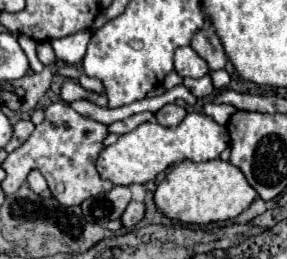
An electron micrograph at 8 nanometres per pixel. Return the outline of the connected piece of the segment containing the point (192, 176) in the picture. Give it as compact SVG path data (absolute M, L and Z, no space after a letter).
M216 158L208 162L184 160L176 164L168 172L168 176L158 184L154 202L168 218L180 220L184 224L210 224L236 218L254 202L256 196L258 192L248 184L240 168Z

